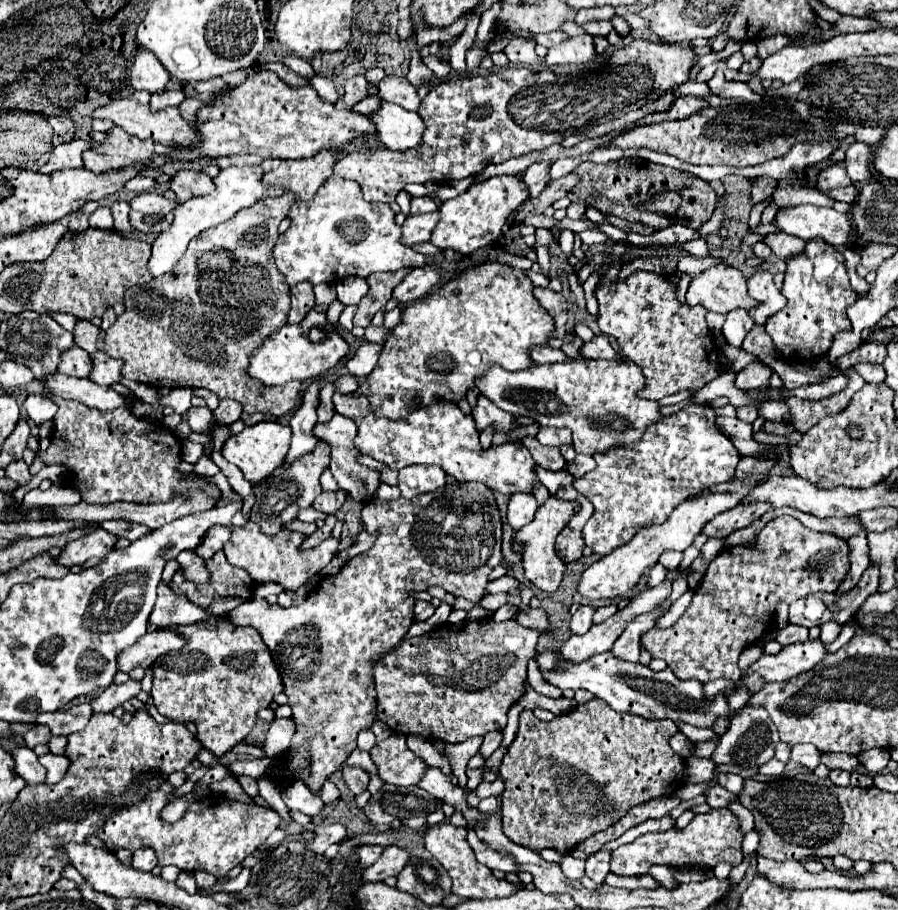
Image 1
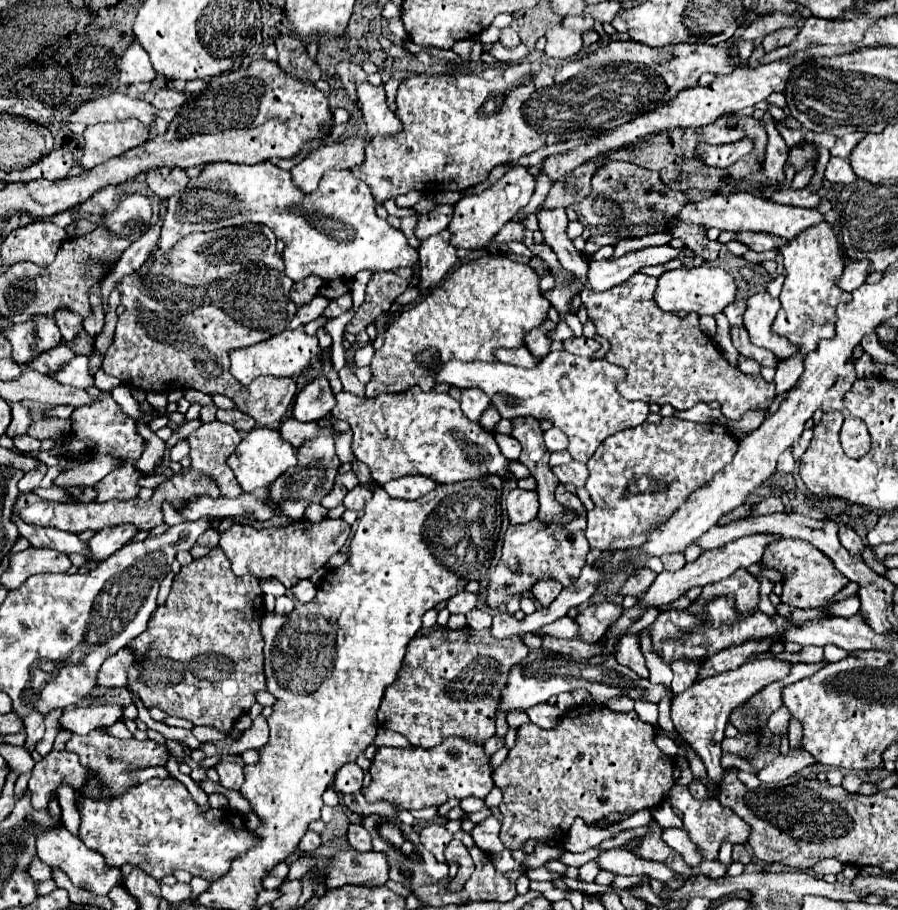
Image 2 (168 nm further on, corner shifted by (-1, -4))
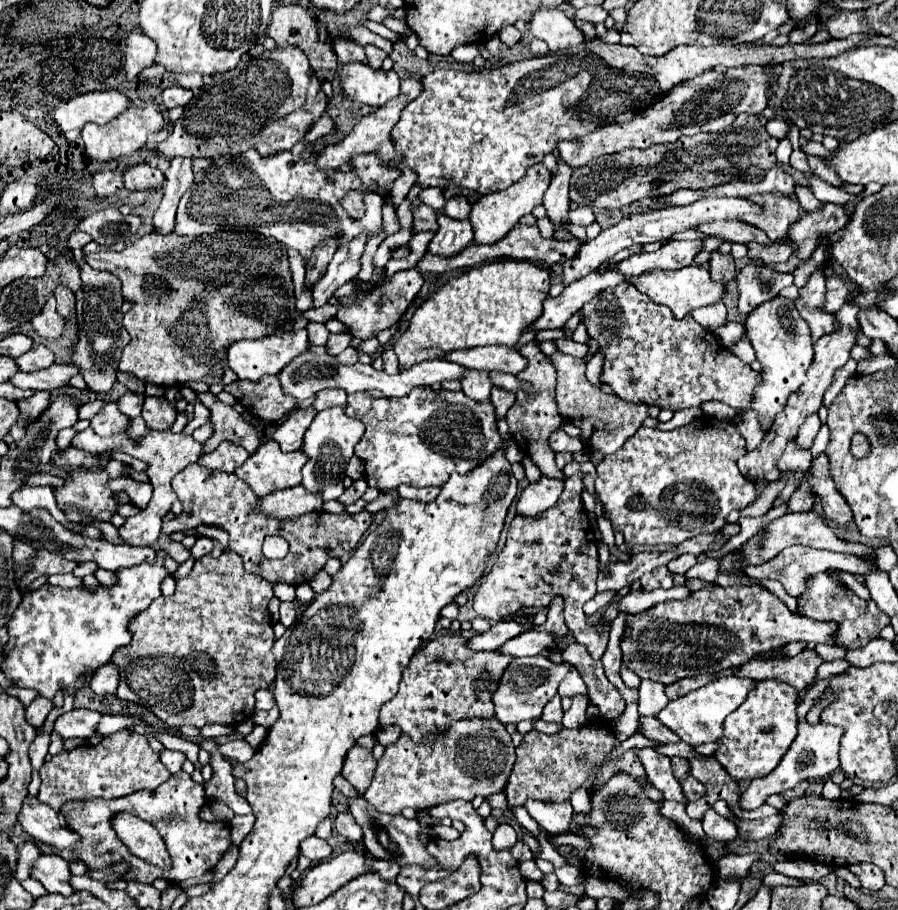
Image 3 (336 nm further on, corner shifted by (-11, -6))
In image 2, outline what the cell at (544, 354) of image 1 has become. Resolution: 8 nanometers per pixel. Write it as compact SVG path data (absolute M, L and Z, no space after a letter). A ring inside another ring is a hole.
M524 346L520 348L498 348L494 352L494 358L498 362L504 362L504 364L512 364L512 366L522 366L522 368L530 368L530 366L536 366L538 364L538 358L534 358Z

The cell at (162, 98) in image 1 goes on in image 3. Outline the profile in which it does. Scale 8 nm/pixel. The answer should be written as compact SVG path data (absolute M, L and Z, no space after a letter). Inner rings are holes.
M172 86L172 88L166 88L162 92L162 104L170 110L170 108L176 108L176 106L186 106L192 98L192 90L186 90L182 86Z

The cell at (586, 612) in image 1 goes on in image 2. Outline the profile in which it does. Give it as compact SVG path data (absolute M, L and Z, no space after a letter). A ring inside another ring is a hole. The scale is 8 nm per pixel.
M564 616L552 624L546 624L542 626L540 630L534 630L536 636L554 636L554 638L574 638L578 634L578 624L570 618L570 616Z

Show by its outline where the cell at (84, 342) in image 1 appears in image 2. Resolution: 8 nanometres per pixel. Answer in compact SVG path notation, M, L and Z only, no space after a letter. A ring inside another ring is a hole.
M68 308L56 310L54 318L56 318L56 326L60 328L64 340L72 340L82 330L82 318L78 314L70 312Z

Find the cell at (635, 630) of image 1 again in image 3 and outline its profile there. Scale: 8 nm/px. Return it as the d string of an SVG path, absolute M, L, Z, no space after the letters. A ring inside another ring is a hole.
M642 680L638 712L644 716L658 716L666 704L668 704L668 696L664 692L664 684L654 680Z

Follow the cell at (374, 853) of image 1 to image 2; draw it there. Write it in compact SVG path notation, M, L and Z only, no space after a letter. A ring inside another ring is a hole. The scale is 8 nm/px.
M350 824L348 826L348 834L346 834L350 846L358 852L370 852L372 850L372 842L370 842L370 834L360 826L360 824Z

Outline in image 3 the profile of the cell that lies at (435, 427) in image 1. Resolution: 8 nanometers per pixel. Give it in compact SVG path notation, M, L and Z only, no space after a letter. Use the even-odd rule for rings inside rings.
M414 388L408 396L402 396L402 398L372 398L368 396L366 392L356 392L356 394L348 394L348 406L346 406L346 414L350 418L356 418L360 422L364 422L366 426L366 432L364 436L360 438L360 442L356 444L354 448L354 454L364 462L364 468L366 468L366 476L370 480L372 486L376 486L378 490L394 490L398 488L400 484L408 484L408 486L444 486L450 478L452 472L458 472L458 474L468 474L472 468L480 466L486 458L490 458L494 454L494 450L498 450L498 446L502 446L502 436L498 432L498 426L496 426L496 418L494 418L494 408L492 404L488 402L474 402L472 398L464 396L464 392L450 392L450 390L438 390L434 392L432 388Z

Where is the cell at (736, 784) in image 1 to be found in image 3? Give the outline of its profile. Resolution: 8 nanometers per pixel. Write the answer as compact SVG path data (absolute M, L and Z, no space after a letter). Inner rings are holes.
M720 676L714 682L682 696L676 698L672 702L668 702L668 706L658 714L658 720L668 726L670 730L674 730L680 740L684 740L690 746L700 746L700 744L708 744L708 742L718 742L720 736L724 736L724 720L730 712L734 712L748 696L748 692L752 692L752 686L756 686L758 680L744 680L740 676Z

